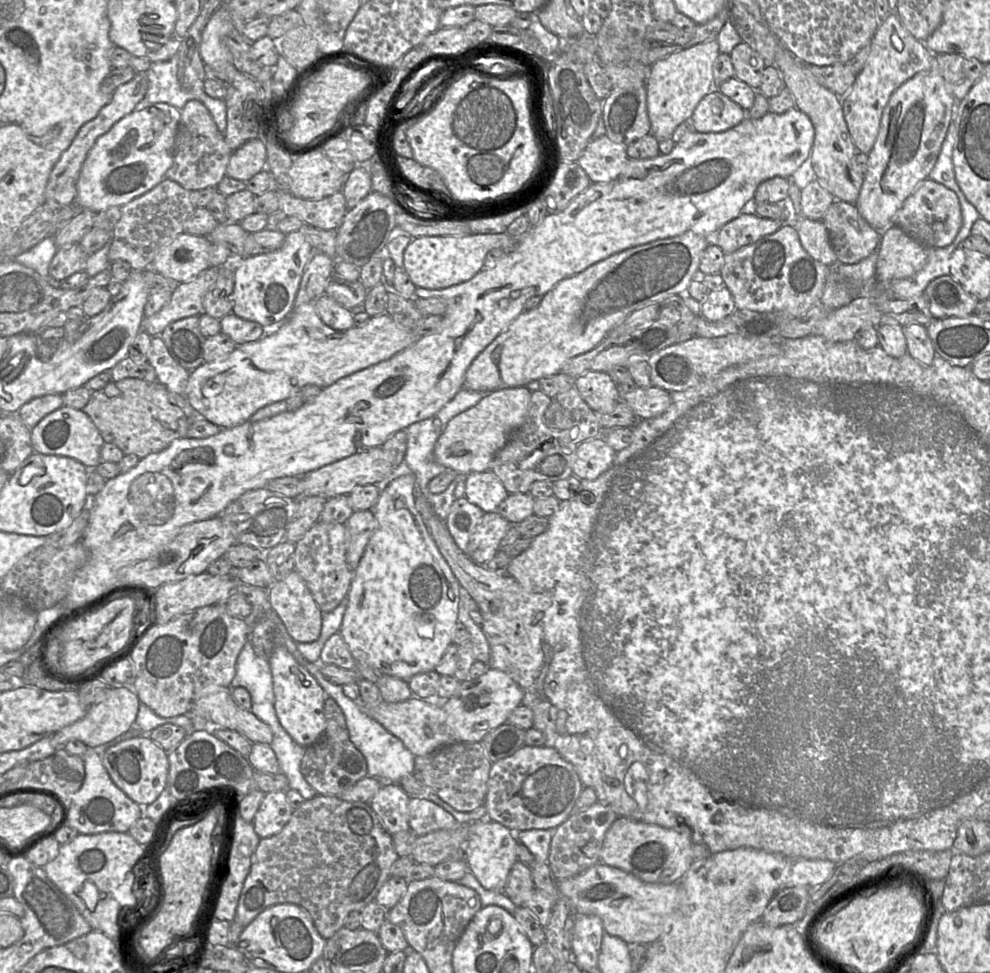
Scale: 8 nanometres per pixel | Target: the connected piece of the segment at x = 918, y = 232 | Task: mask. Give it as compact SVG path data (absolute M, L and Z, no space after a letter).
M929 178L921 181L904 201L892 224L927 247L942 248L950 245L962 225L962 213L957 195L949 188Z

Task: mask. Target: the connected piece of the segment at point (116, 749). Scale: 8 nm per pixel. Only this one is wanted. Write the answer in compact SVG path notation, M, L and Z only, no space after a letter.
M149 735L132 737L109 747L105 744L94 749L100 755L114 784L137 804L153 803L167 786L168 753L150 739Z

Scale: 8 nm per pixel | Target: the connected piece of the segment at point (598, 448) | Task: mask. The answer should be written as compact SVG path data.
M602 436L580 443L575 454L573 475L580 480L596 479L612 466L616 453Z

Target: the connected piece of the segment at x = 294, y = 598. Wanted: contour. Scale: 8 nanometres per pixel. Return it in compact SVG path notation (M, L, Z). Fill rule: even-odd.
M297 571L289 572L282 580L273 581L268 588L268 599L274 610L284 623L289 635L296 642L316 641L322 629L322 611Z

